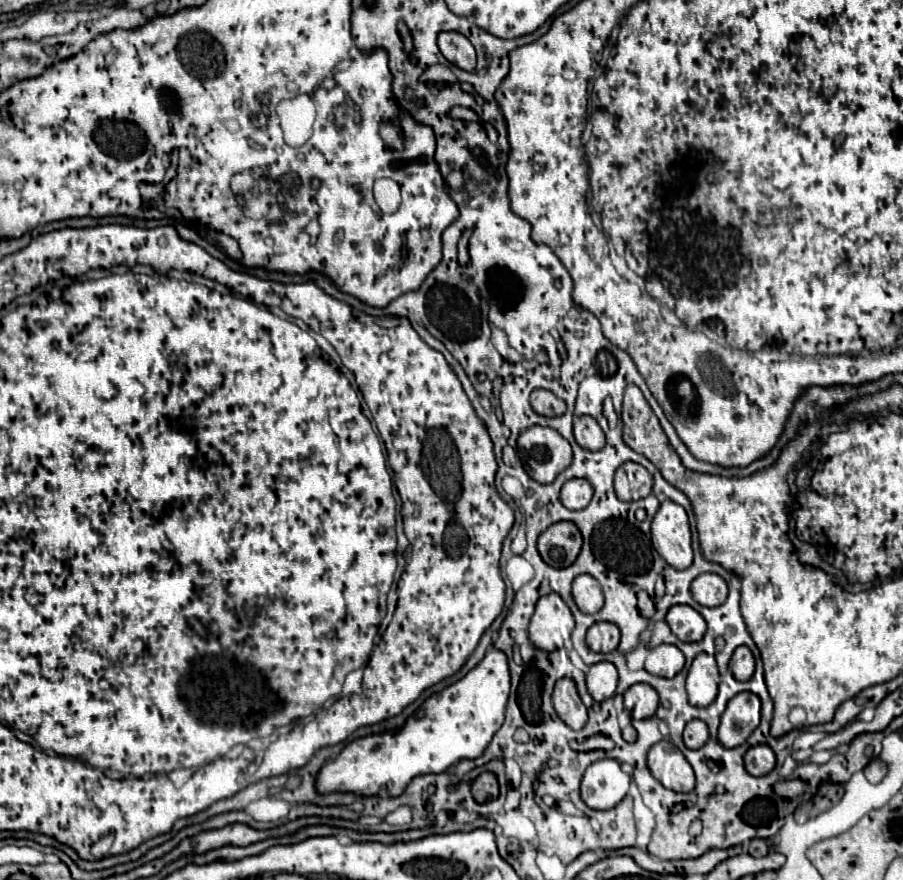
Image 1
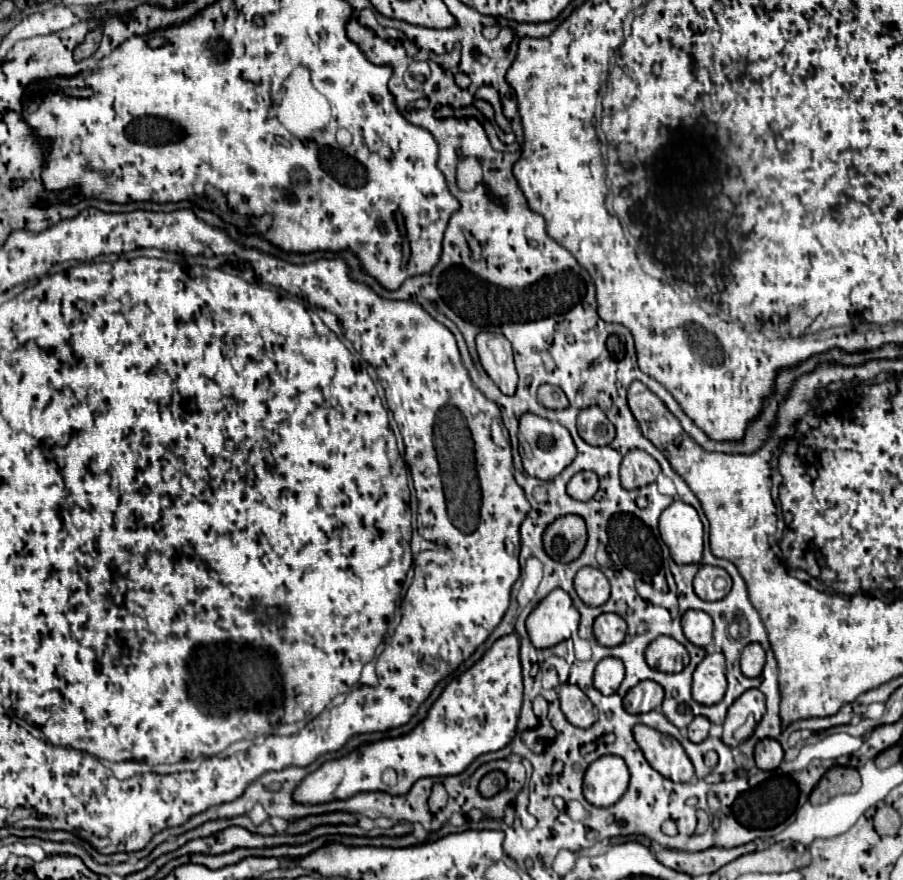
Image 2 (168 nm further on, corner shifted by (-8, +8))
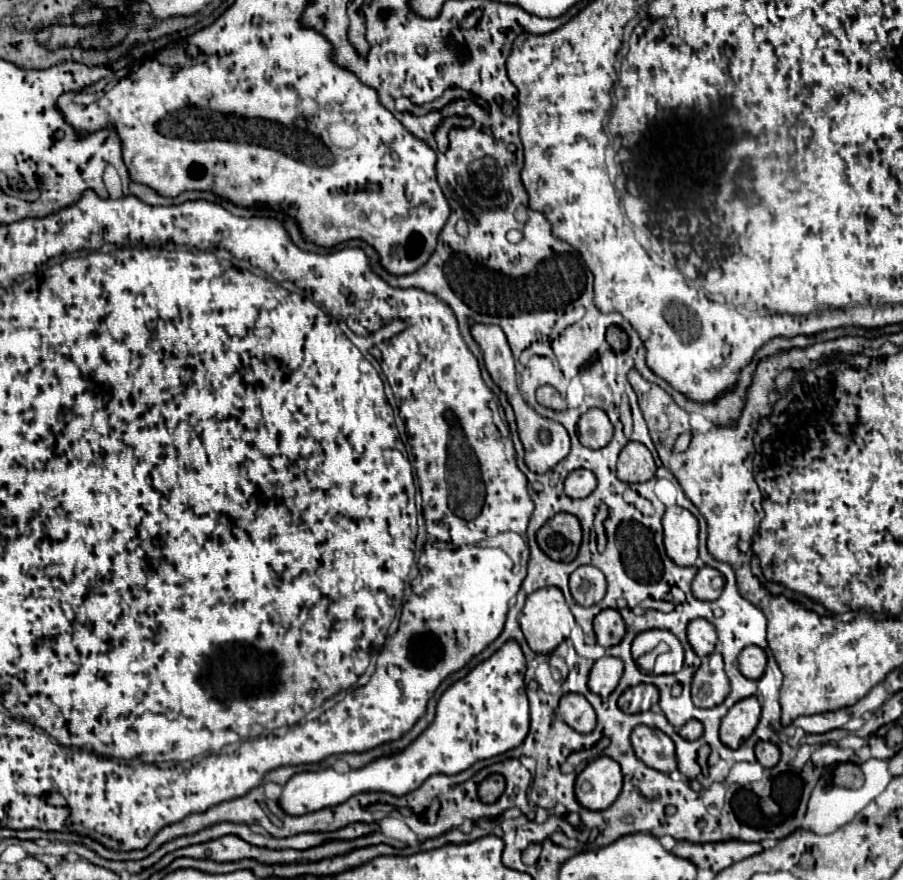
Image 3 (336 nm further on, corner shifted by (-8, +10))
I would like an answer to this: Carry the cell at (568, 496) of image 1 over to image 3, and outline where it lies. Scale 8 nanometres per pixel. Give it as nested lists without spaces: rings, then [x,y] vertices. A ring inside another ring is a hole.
[[[576,469],[572,471],[564,481],[564,491],[572,499],[588,497],[596,489],[596,477],[588,469]]]

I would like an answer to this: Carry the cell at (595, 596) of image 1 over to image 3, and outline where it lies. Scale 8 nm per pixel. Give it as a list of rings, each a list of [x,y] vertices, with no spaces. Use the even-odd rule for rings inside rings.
[[[582,565],[570,575],[570,593],[582,607],[596,605],[606,595],[604,573],[592,565]]]

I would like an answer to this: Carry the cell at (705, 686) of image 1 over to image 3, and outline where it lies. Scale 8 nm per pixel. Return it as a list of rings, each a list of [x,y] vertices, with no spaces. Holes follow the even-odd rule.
[[[712,653],[702,659],[700,669],[692,681],[692,701],[696,707],[716,707],[730,693],[730,681],[724,673],[720,653]]]

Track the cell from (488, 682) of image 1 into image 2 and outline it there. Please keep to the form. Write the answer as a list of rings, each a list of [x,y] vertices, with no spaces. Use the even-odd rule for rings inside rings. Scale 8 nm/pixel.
[[[514,633],[500,637],[474,667],[446,685],[442,695],[428,709],[428,715],[410,733],[360,745],[354,753],[342,759],[326,761],[320,769],[304,777],[300,787],[296,787],[296,801],[326,803],[332,799],[348,799],[362,791],[404,795],[414,781],[422,777],[458,775],[478,755],[502,749],[516,731],[522,707],[522,667],[518,647],[520,643]],[[386,769],[398,773],[398,783],[394,787],[382,783],[382,773]]]

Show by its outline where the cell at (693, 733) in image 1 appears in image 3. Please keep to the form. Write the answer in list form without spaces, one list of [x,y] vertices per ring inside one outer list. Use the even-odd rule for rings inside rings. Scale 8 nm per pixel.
[[[692,719],[692,721],[688,721],[688,723],[678,731],[678,735],[680,735],[682,739],[686,739],[686,741],[696,741],[696,739],[702,735],[702,731],[704,731],[704,727],[700,725],[700,721]]]

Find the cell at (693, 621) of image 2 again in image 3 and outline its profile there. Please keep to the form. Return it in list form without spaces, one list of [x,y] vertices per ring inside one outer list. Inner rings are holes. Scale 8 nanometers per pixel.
[[[694,619],[688,625],[688,641],[698,657],[708,657],[716,647],[716,629],[706,619]]]

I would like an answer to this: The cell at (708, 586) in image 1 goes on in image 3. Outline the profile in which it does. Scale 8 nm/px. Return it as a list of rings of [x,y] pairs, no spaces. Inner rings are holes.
[[[704,567],[692,581],[692,595],[700,601],[714,601],[716,597],[720,597],[724,583],[724,577],[716,569]]]

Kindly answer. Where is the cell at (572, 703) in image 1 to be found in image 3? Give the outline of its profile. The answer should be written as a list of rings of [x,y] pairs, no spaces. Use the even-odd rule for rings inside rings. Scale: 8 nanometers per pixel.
[[[568,693],[560,699],[558,713],[578,733],[590,733],[596,727],[596,713],[584,695]]]

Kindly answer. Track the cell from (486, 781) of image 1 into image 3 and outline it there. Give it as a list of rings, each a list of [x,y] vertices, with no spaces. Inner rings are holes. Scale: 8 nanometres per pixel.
[[[498,773],[488,775],[478,787],[478,795],[482,803],[494,803],[502,793],[504,793],[504,777]]]

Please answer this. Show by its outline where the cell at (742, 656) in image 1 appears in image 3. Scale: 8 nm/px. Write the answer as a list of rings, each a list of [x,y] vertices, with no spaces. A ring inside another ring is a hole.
[[[748,645],[740,653],[740,673],[748,679],[760,679],[764,669],[766,669],[766,653],[756,645]]]

